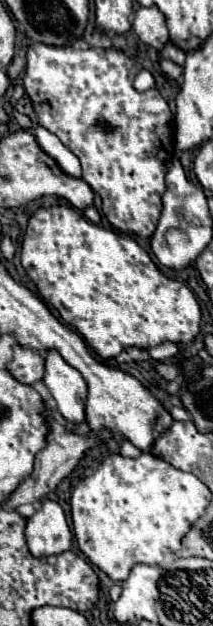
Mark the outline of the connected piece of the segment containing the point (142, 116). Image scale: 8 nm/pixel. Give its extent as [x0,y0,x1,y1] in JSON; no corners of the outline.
[24,44,174,238]

